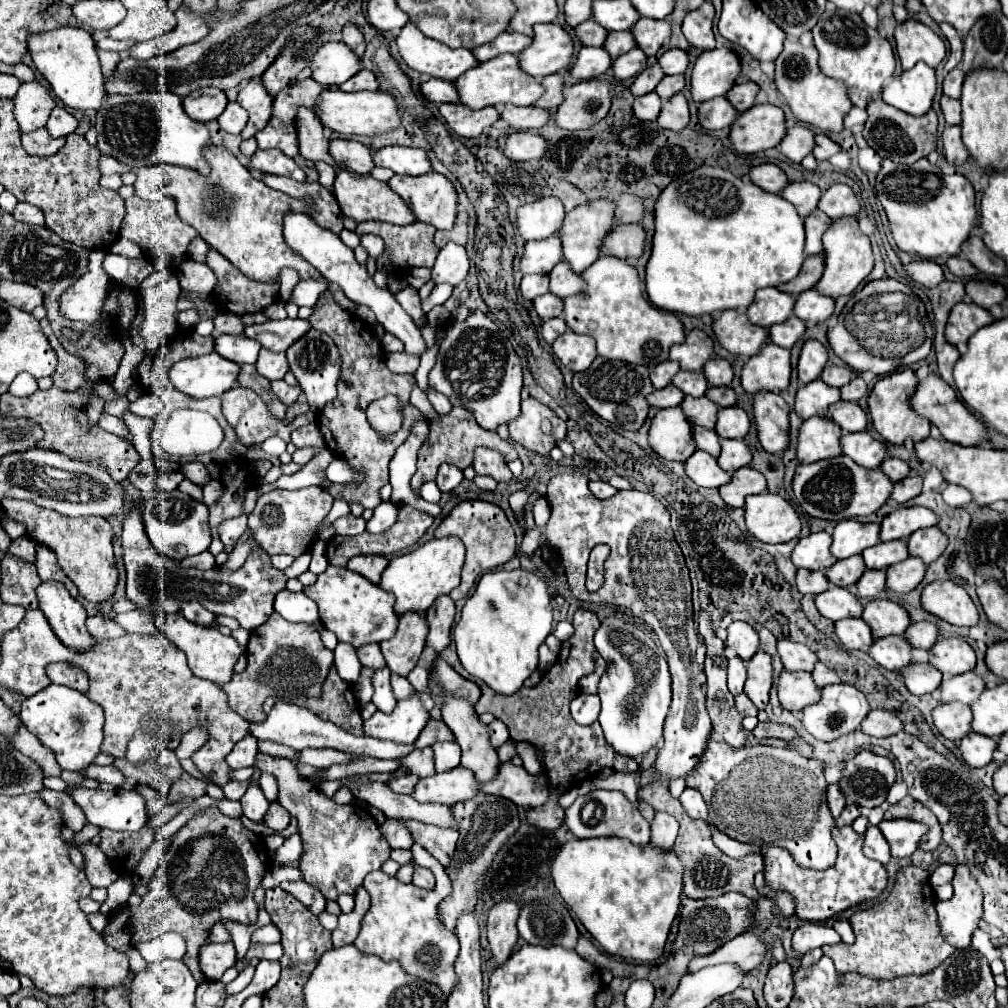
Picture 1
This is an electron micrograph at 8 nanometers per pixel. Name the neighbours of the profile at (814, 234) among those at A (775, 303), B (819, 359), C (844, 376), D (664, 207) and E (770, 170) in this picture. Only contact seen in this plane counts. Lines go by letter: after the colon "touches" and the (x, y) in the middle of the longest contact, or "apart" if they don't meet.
A: apart
B: apart
C: apart
D: touches (804, 238)
E: apart

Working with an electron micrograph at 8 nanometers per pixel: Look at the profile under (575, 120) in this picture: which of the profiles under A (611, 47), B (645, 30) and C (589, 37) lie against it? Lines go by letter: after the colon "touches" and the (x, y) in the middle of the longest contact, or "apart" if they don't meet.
A: apart
B: apart
C: apart

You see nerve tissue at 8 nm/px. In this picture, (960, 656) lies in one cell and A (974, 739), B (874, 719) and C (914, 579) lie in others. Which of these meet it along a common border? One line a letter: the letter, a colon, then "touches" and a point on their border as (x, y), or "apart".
A: apart
B: apart
C: apart

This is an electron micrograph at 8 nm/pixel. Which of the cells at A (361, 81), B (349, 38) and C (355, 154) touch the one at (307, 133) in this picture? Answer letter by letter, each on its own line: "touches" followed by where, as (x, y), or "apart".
A: apart
B: apart
C: touches (331, 155)

